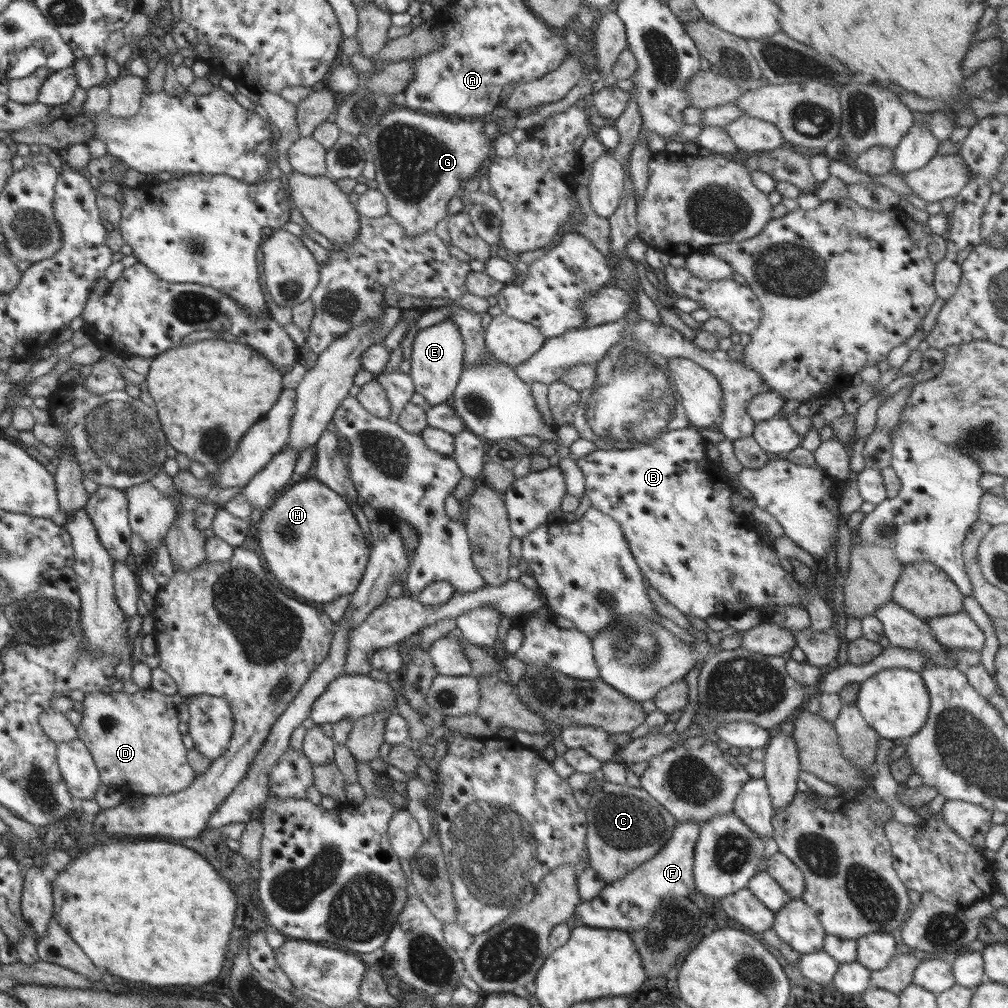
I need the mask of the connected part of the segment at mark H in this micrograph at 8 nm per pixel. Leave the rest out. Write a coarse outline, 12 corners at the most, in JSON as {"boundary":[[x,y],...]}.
{"boundary":[[295,478],[256,525],[270,572],[325,604],[371,548],[345,498]]}

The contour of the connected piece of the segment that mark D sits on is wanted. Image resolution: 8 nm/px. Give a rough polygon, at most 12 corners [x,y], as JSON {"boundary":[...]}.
{"boundary":[[85,695],[101,785],[176,794],[196,773],[172,695]]}

